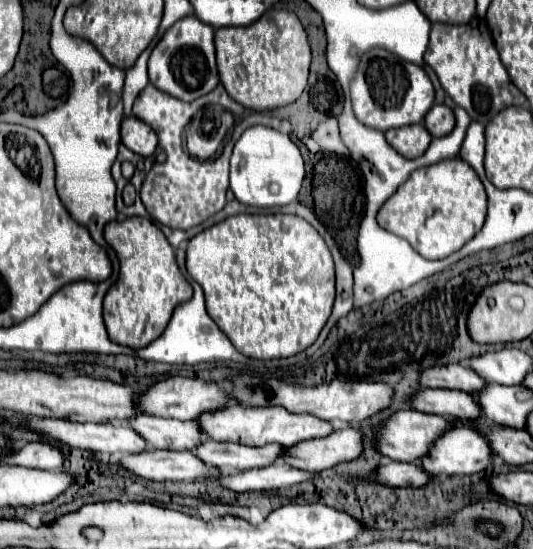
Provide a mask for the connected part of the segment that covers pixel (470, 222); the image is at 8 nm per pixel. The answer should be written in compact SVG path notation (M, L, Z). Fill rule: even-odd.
M462 158L444 160L412 172L412 176L386 200L378 212L378 224L408 240L412 248L432 260L448 258L480 232L486 220L486 190L478 174Z

